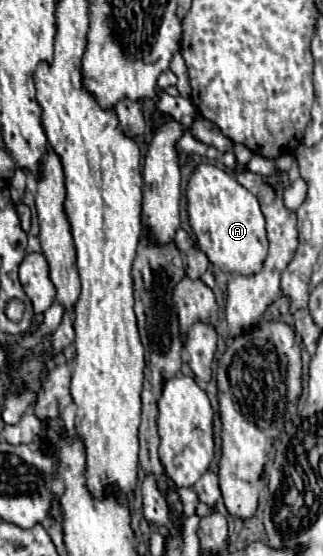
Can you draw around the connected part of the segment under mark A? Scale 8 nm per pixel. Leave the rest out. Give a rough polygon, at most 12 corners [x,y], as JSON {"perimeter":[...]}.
{"perimeter":[[199,163],[185,197],[199,249],[223,273],[267,257],[255,195]]}

